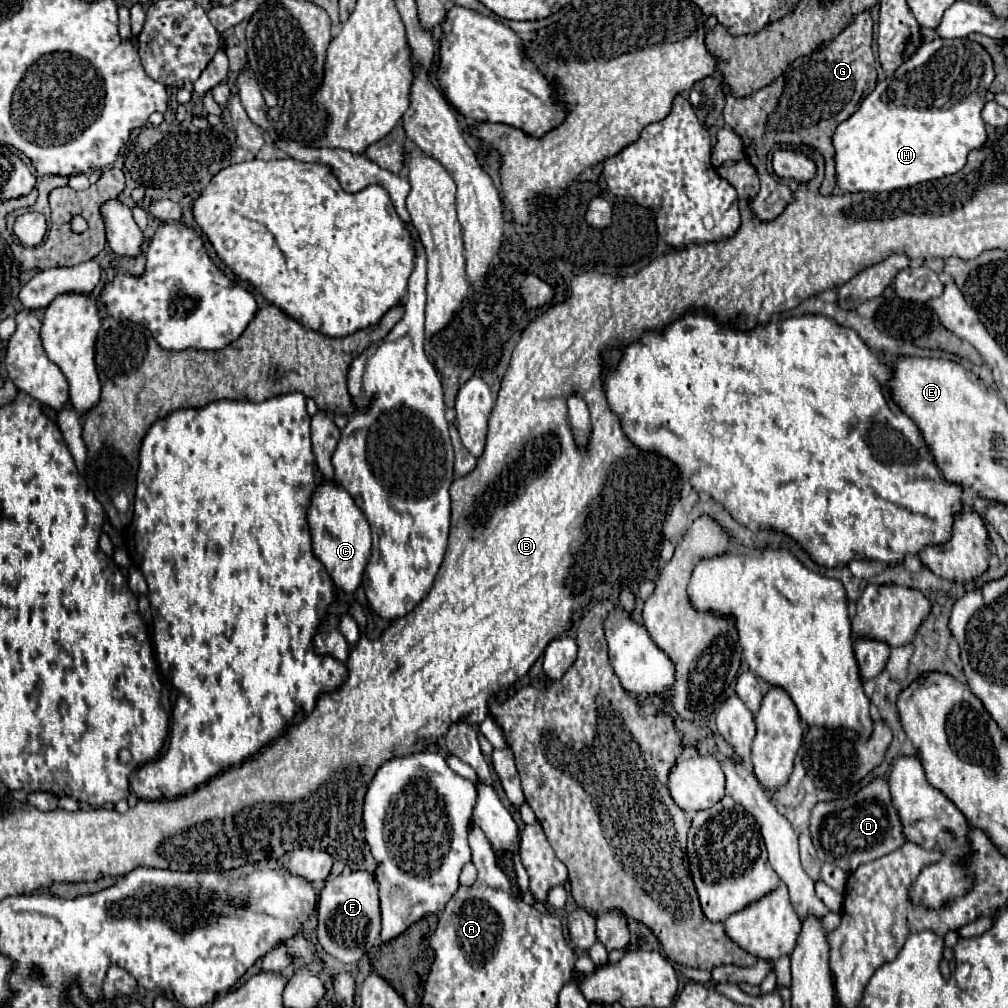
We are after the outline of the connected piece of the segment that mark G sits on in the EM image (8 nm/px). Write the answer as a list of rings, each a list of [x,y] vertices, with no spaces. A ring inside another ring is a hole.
[[[862,11],[854,15],[850,25],[832,43],[814,51],[812,55],[798,57],[794,63],[788,65],[788,69],[782,75],[776,77],[776,81],[762,87],[760,91],[754,91],[746,97],[734,97],[730,93],[730,87],[720,79],[720,89],[724,91],[724,99],[726,99],[724,121],[742,137],[744,143],[804,143],[818,149],[824,155],[825,173],[828,173],[819,192],[828,196],[834,193],[834,187],[836,187],[834,145],[832,145],[834,129],[858,111],[860,101],[868,93],[868,83],[872,91],[874,81],[876,81],[876,67],[874,67],[874,55],[872,55],[872,17],[870,17],[870,11]]]

